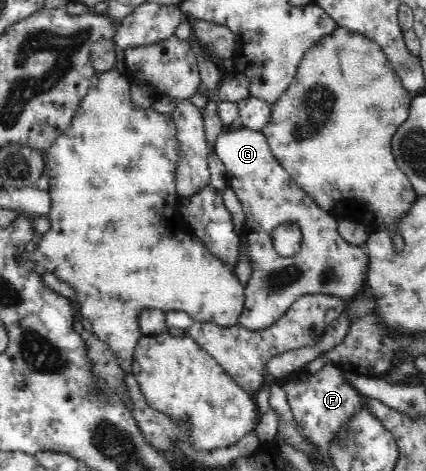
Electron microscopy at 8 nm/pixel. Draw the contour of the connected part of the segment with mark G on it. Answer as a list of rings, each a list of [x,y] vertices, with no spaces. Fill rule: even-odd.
[[[241,128],[237,131],[232,131],[232,133],[225,134],[220,133],[215,141],[215,152],[220,158],[220,161],[225,165],[227,171],[227,181],[228,186],[231,187],[239,201],[242,204],[243,211],[245,213],[245,223],[244,223],[244,235],[247,237],[247,249],[249,250],[249,262],[251,263],[251,276],[247,281],[244,295],[245,302],[243,307],[243,312],[239,317],[239,326],[244,327],[248,330],[262,330],[274,326],[277,319],[280,319],[282,315],[290,309],[290,306],[302,296],[306,294],[326,294],[332,296],[338,296],[344,298],[344,300],[350,302],[352,299],[359,297],[364,288],[367,287],[365,279],[367,278],[367,273],[369,271],[369,255],[365,252],[364,246],[356,246],[350,244],[346,241],[342,235],[339,234],[337,228],[337,218],[330,214],[329,211],[322,209],[296,182],[295,179],[290,176],[290,174],[278,163],[275,155],[272,153],[270,146],[268,146],[268,140],[262,132],[252,131],[252,129]],[[282,223],[293,223],[301,229],[302,243],[301,250],[292,257],[282,257],[273,246],[273,239],[271,234],[276,227],[280,227]]]

